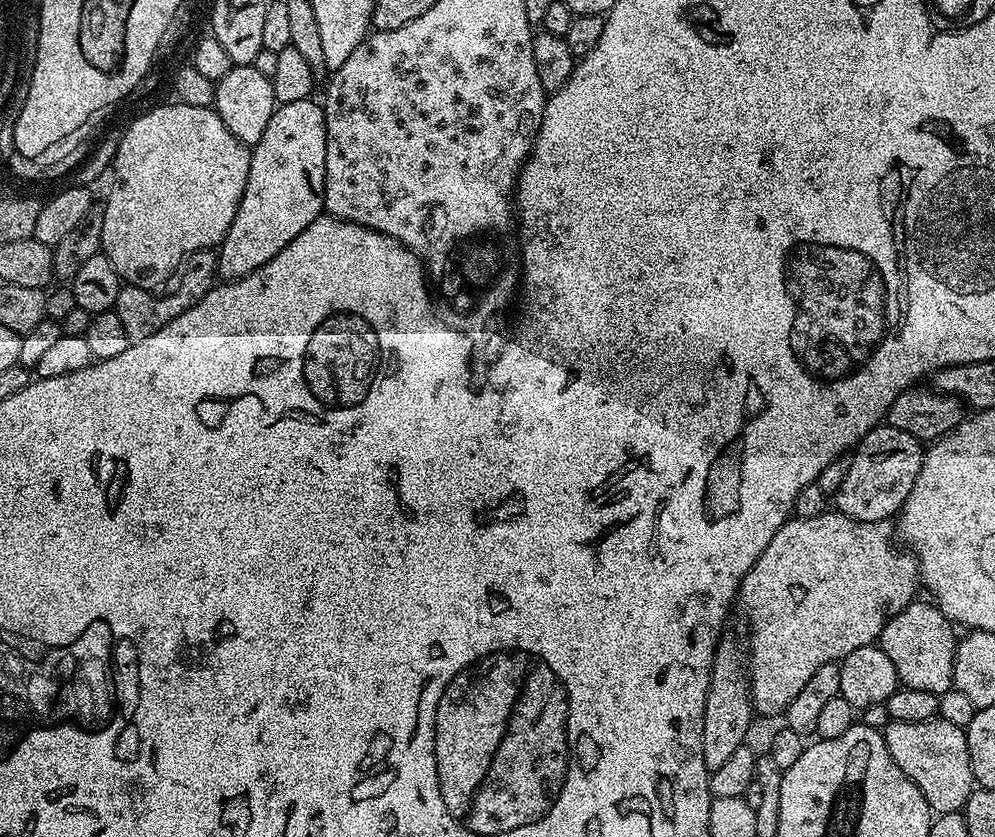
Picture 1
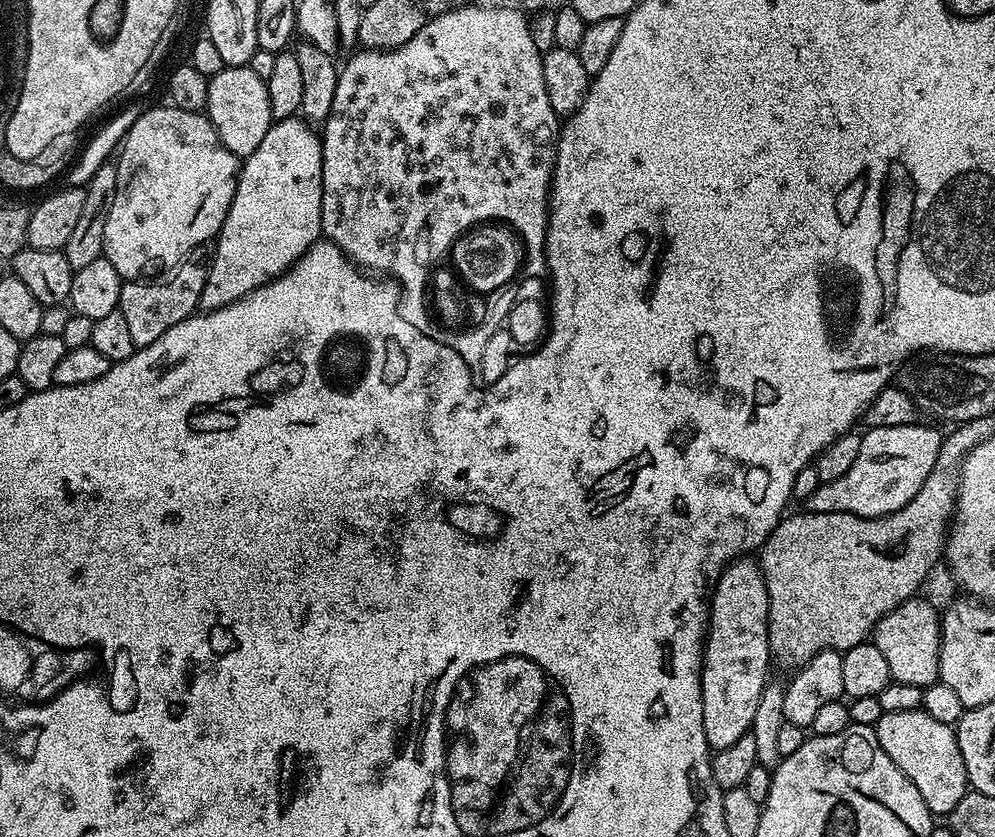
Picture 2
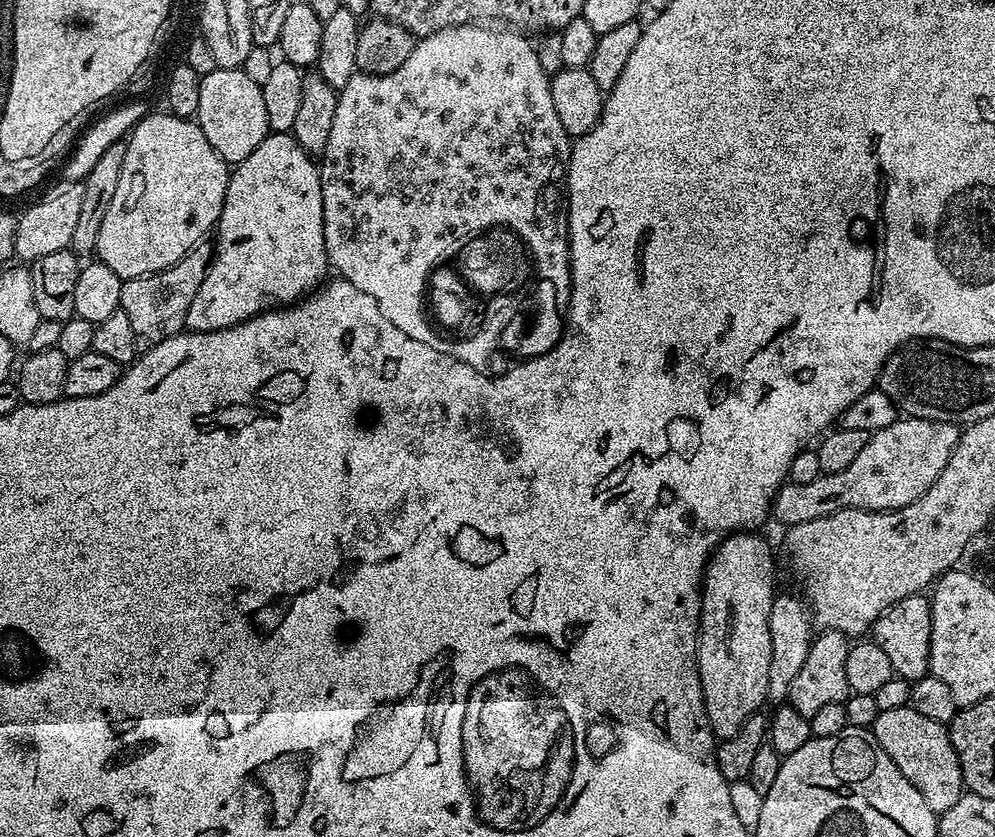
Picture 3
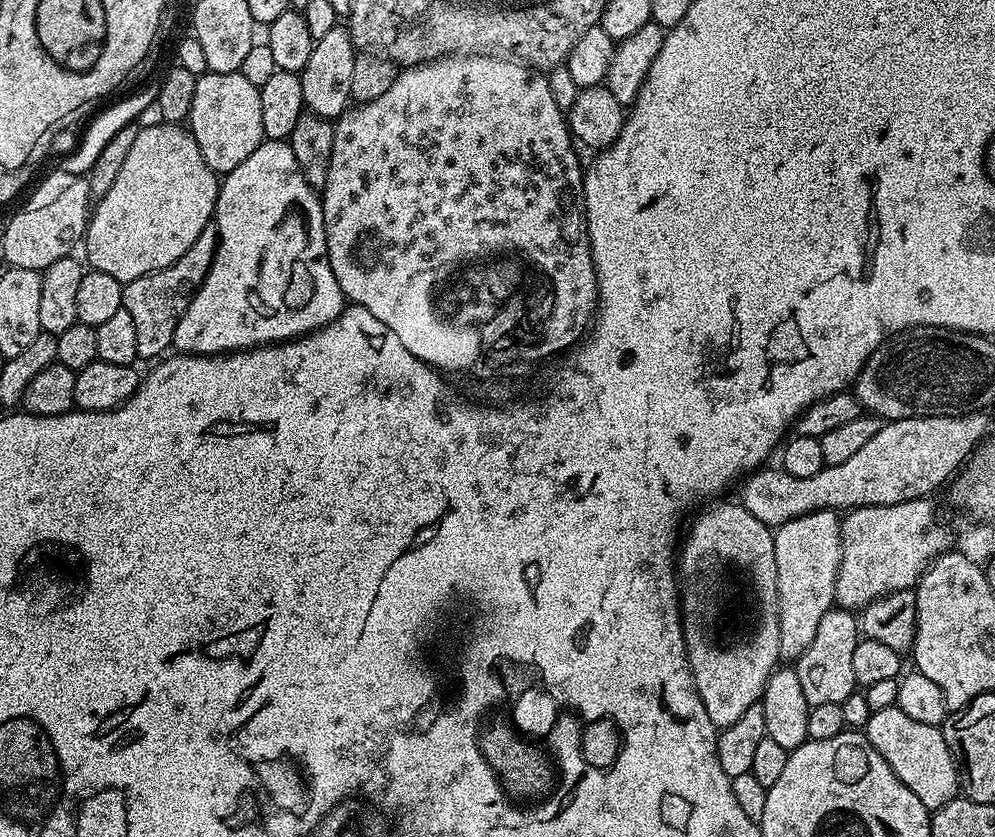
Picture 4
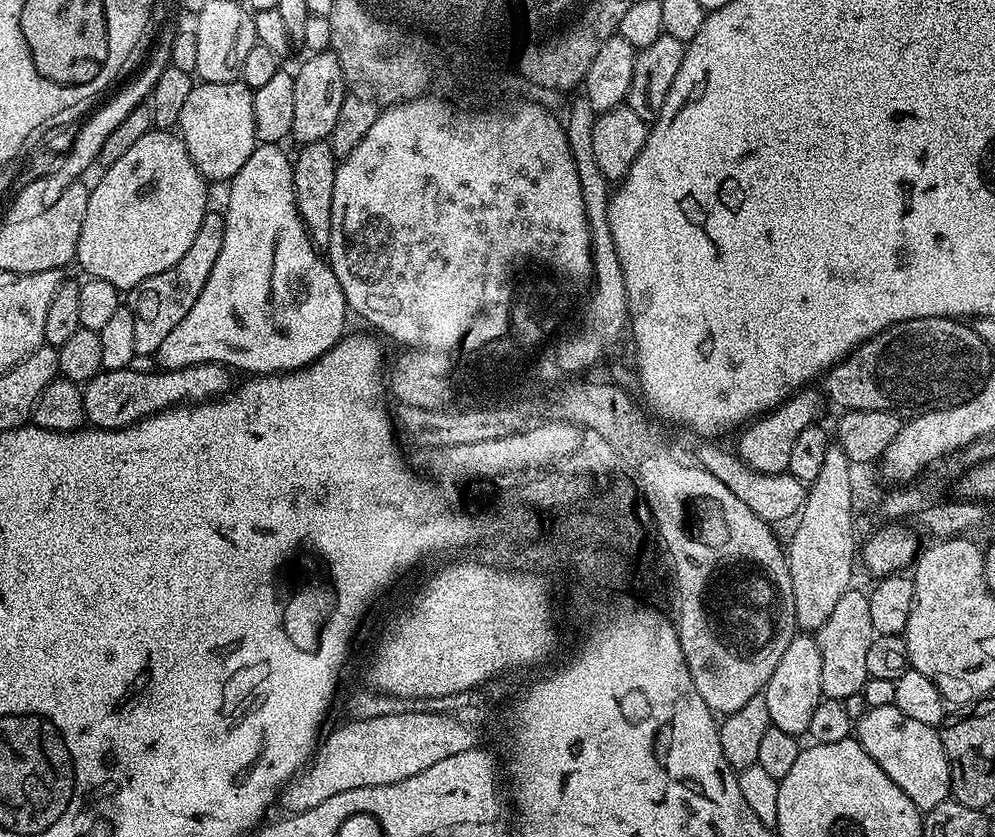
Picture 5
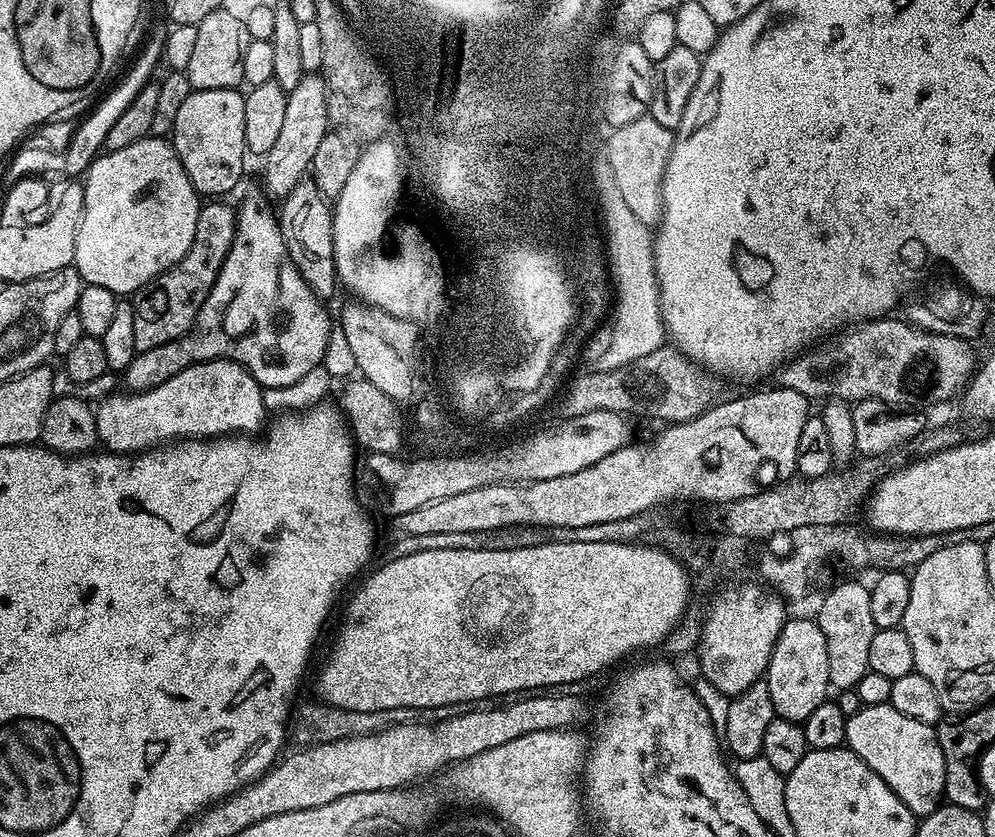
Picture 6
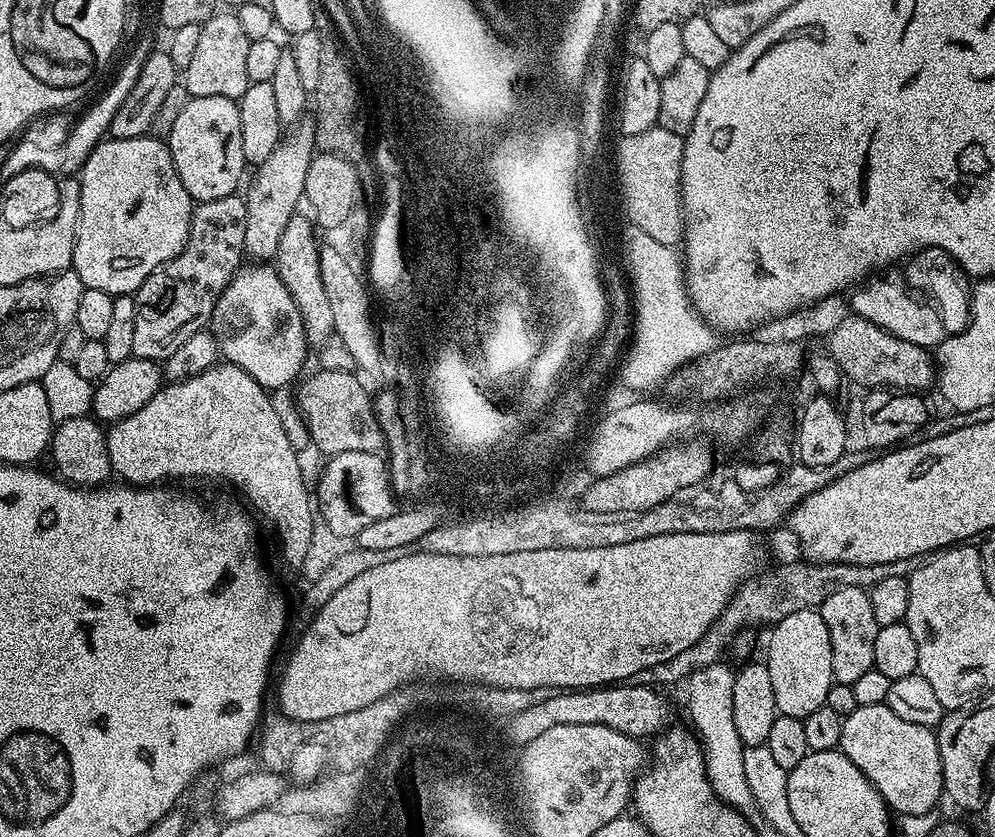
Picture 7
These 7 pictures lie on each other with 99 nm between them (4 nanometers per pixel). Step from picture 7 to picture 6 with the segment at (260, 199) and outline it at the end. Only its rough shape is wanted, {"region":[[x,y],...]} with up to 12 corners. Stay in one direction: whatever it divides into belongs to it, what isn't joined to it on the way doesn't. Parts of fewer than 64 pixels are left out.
{"region":[[323,75],[288,93],[278,142],[262,158],[269,197],[309,175],[330,131]]}

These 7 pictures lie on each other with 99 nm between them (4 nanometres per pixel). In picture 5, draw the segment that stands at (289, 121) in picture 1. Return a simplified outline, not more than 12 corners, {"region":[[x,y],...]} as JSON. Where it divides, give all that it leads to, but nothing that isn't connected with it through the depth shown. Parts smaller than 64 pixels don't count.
{"region":[[257,143],[161,369],[292,372],[345,335],[292,160]]}

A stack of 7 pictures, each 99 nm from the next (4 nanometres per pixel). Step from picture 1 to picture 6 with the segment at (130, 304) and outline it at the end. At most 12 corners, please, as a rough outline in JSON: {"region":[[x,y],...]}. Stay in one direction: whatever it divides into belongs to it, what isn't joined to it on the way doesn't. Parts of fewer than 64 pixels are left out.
{"region":[[201,207],[190,250],[131,297],[134,346],[185,336],[236,241],[237,209]]}

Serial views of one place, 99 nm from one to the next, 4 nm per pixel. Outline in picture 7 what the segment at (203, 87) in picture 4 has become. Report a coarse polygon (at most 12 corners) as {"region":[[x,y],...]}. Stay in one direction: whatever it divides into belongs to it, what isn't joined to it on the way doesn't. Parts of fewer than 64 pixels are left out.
{"region":[[191,97],[166,143],[193,201],[237,191],[239,103]]}

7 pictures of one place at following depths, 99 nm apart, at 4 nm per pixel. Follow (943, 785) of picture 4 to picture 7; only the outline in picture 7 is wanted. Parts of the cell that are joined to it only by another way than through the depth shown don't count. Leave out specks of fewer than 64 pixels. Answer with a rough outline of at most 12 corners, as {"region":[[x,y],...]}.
{"region":[[887,703],[844,717],[839,751],[893,813],[937,811],[933,729]]}

